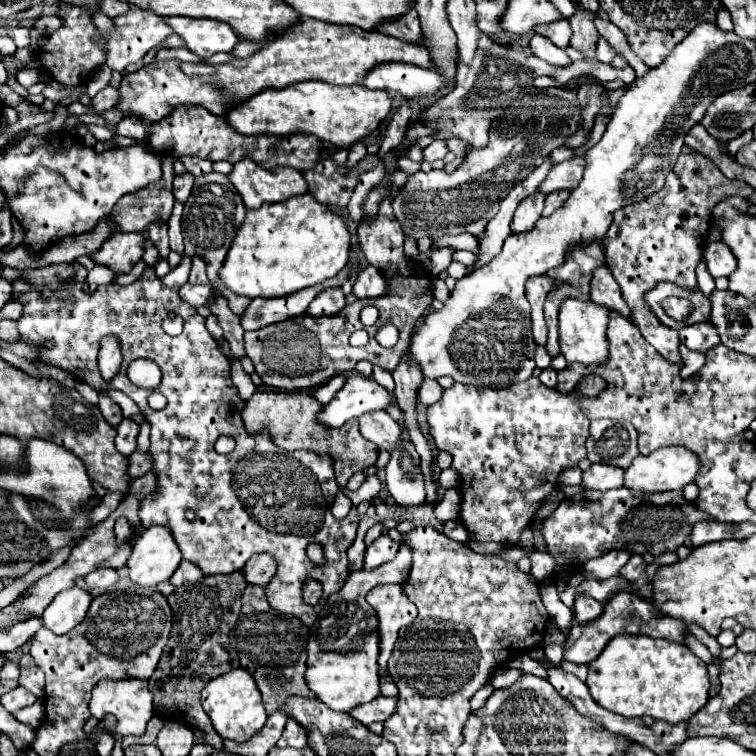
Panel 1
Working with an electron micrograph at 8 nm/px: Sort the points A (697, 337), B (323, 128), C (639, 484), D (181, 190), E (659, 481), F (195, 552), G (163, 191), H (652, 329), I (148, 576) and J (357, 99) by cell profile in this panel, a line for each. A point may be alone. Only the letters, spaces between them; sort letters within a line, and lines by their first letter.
A
B J
C E
D
F
G
H
I

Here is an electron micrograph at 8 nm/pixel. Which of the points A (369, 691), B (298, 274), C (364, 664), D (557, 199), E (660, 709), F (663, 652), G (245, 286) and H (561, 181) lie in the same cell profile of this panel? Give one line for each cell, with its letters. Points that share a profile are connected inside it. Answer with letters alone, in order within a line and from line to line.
A C
B G
D
E F
H

